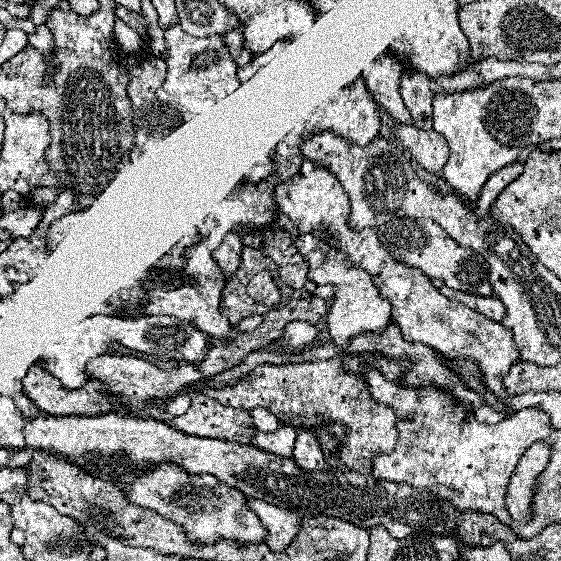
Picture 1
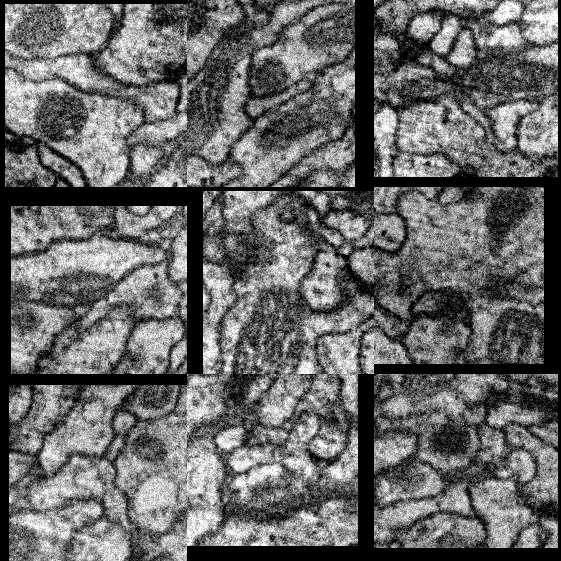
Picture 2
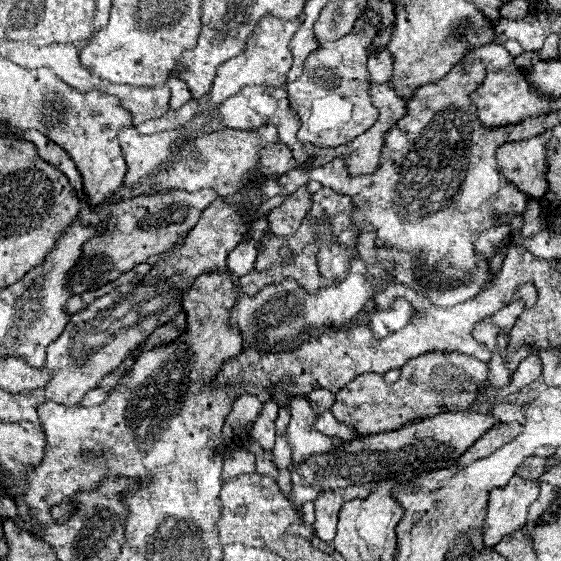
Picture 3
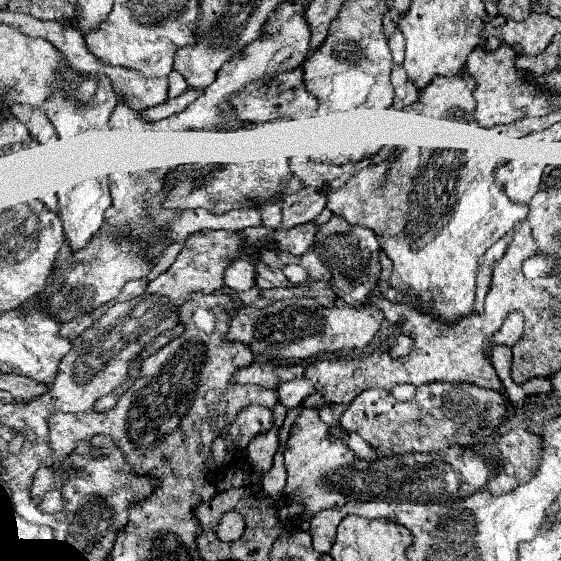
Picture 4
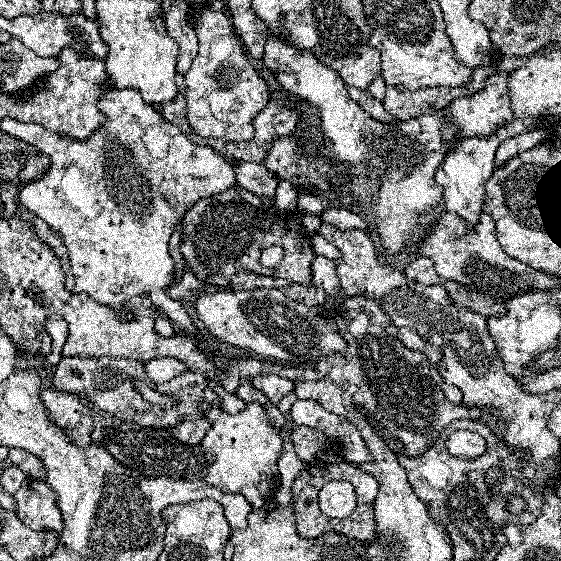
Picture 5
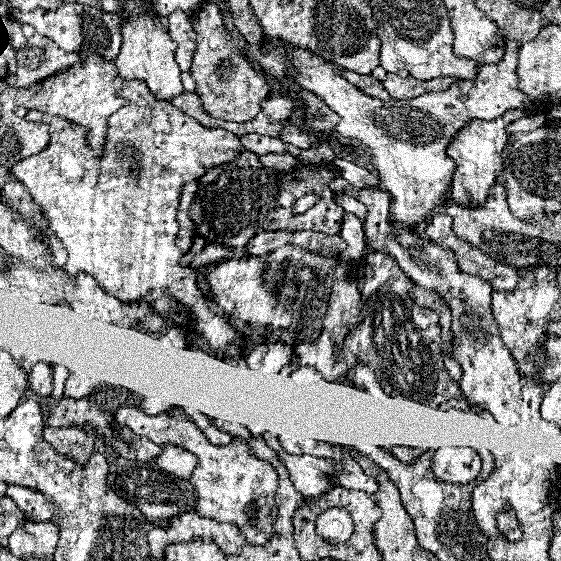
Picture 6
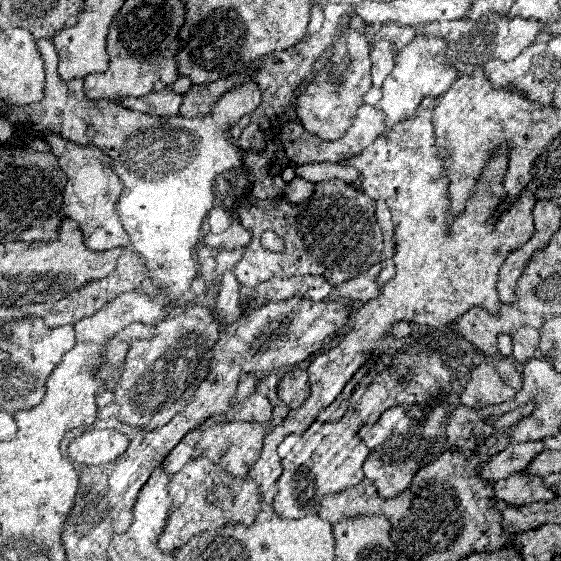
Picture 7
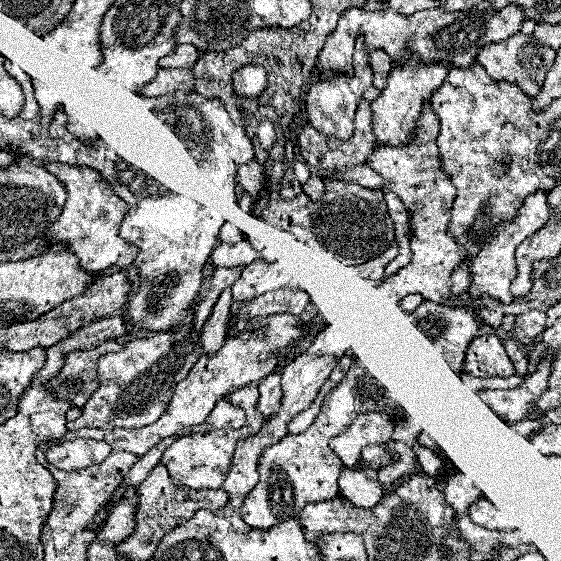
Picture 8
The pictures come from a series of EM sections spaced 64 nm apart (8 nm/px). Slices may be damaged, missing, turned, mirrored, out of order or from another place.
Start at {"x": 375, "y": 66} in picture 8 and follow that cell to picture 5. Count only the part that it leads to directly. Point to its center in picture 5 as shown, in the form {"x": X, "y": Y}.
{"x": 177, "y": 25}

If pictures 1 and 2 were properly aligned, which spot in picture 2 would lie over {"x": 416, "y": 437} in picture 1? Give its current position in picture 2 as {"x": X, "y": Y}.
{"x": 519, "y": 218}

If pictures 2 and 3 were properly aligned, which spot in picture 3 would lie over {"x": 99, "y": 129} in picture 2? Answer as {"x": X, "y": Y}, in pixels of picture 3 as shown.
{"x": 92, "y": 123}

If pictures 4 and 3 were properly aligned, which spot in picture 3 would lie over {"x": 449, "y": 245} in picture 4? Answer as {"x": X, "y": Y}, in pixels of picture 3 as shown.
{"x": 452, "y": 220}

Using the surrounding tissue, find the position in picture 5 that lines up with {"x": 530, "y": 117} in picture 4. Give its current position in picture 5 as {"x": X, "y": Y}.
{"x": 33, "y": 123}

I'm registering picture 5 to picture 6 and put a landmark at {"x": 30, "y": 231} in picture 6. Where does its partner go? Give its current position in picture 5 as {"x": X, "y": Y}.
{"x": 41, "y": 262}

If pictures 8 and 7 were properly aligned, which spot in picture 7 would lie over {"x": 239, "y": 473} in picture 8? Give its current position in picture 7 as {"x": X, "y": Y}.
{"x": 263, "y": 466}

